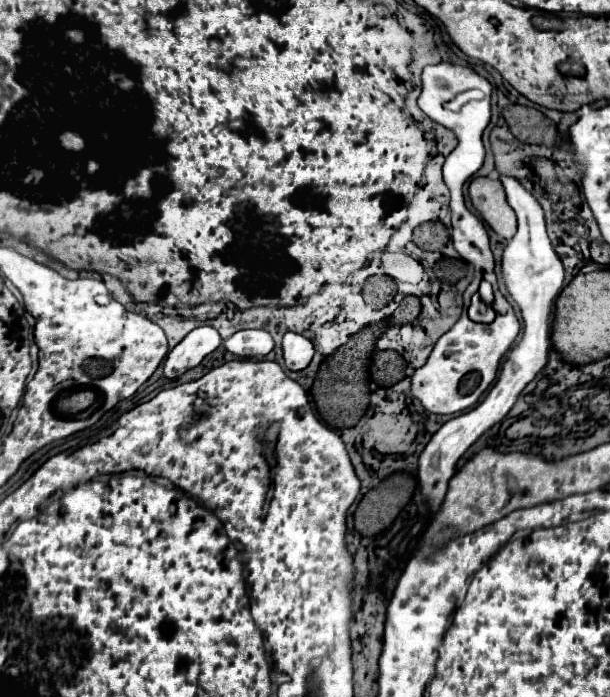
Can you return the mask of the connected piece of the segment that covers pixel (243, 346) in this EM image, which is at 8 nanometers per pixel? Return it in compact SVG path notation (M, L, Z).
M242 329L224 341L224 347L242 359L262 359L272 347L272 335L264 329Z

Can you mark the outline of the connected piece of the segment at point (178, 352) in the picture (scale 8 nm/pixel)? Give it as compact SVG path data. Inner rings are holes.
M210 325L196 327L190 331L166 357L164 375L168 379L180 377L184 371L196 367L208 353L212 353L222 343L218 331Z

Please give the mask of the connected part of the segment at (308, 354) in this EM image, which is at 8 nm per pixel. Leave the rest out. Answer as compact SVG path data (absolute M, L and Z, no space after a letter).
M286 333L282 339L282 349L284 349L284 361L290 371L302 371L308 367L314 355L314 345L298 333Z

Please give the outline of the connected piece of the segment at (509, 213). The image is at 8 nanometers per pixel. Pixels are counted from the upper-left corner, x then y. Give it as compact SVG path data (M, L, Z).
M476 177L468 187L468 195L480 217L490 225L494 233L510 239L516 233L516 215L506 201L504 187L498 179Z

